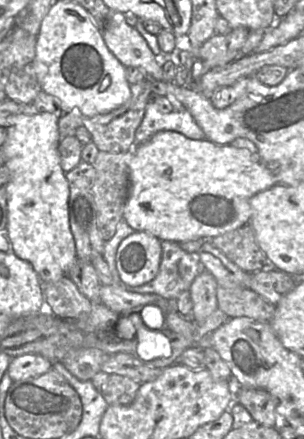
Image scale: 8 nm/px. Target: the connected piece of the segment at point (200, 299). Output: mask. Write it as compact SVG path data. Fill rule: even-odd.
M203 269L193 280L189 291L193 303L191 318L195 322L204 321L217 308L217 281Z

